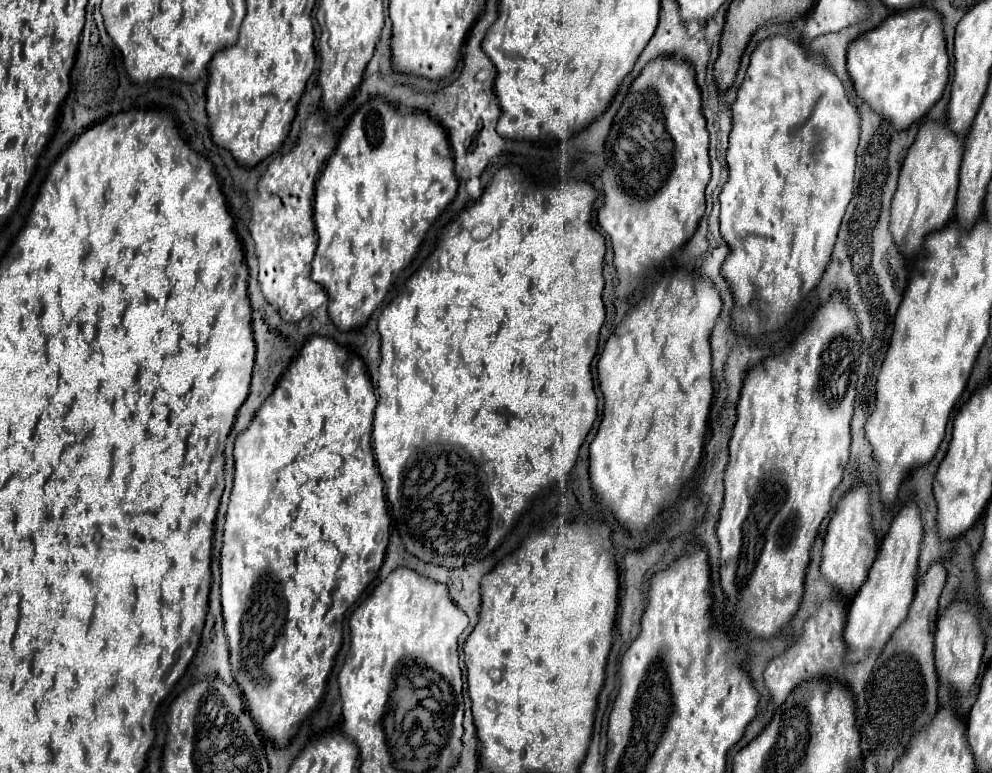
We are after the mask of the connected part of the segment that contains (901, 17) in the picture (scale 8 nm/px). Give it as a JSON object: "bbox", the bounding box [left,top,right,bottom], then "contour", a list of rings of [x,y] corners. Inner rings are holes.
{"bbox":[848,8,948,130],"contour":[[[910,8],[888,16],[880,26],[864,32],[848,46],[848,74],[854,82],[856,94],[882,118],[890,120],[896,130],[906,130],[910,124],[918,122],[942,96],[948,82],[948,54],[946,40],[942,32],[942,18],[932,8]]]}

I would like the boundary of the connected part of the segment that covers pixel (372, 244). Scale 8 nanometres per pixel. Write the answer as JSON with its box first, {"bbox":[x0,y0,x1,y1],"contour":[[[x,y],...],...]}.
{"bbox":[312,98,458,330],"contour":[[[372,98],[368,100],[348,122],[348,126],[344,128],[340,142],[334,150],[334,154],[330,156],[330,160],[324,166],[324,172],[320,174],[318,182],[316,182],[316,200],[314,200],[314,222],[316,222],[316,232],[318,232],[318,248],[316,248],[316,256],[312,262],[312,278],[316,278],[316,282],[320,282],[330,298],[328,304],[328,314],[330,320],[340,328],[340,330],[350,330],[350,328],[360,328],[368,322],[370,314],[382,304],[386,292],[390,290],[392,282],[398,278],[398,274],[414,260],[416,252],[420,250],[422,242],[426,240],[426,234],[430,230],[430,226],[434,224],[434,220],[440,216],[440,212],[454,200],[458,190],[458,178],[454,172],[454,156],[450,150],[450,142],[448,136],[444,134],[444,128],[432,120],[426,114],[402,114],[396,108],[392,108],[388,102],[380,100],[380,98]]]}

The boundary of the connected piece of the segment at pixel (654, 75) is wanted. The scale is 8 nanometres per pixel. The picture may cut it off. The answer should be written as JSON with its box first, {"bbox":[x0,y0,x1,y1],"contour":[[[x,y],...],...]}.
{"bbox":[598,56,708,298],"contour":[[[674,56],[656,58],[656,62],[650,62],[632,82],[630,92],[618,110],[606,140],[606,168],[602,170],[604,206],[598,210],[598,224],[612,240],[614,268],[618,276],[618,298],[630,296],[648,268],[660,264],[694,236],[706,210],[704,190],[708,182],[708,130],[700,104],[700,88],[694,80],[694,70],[688,62]]]}

